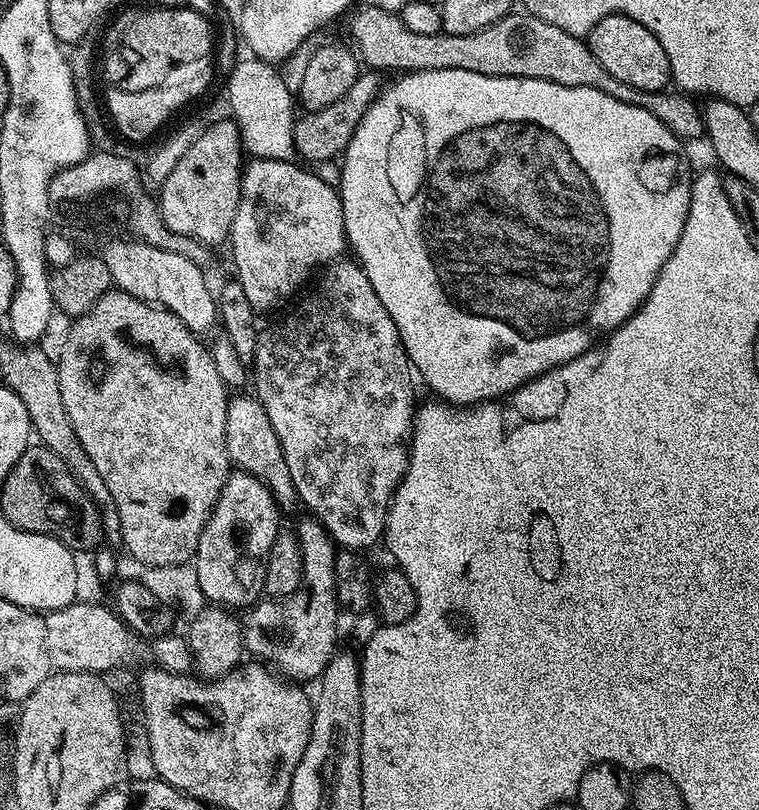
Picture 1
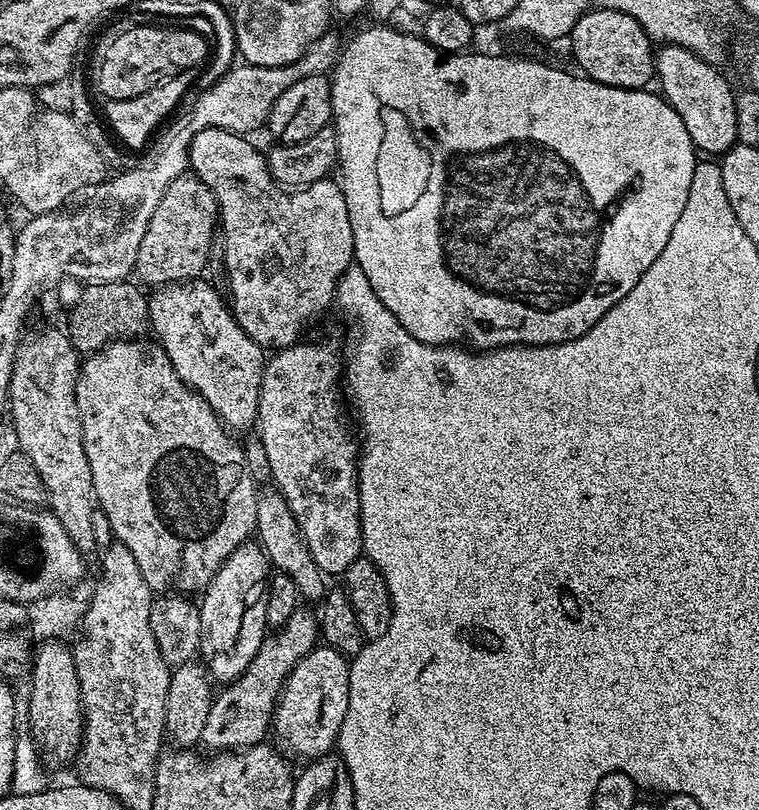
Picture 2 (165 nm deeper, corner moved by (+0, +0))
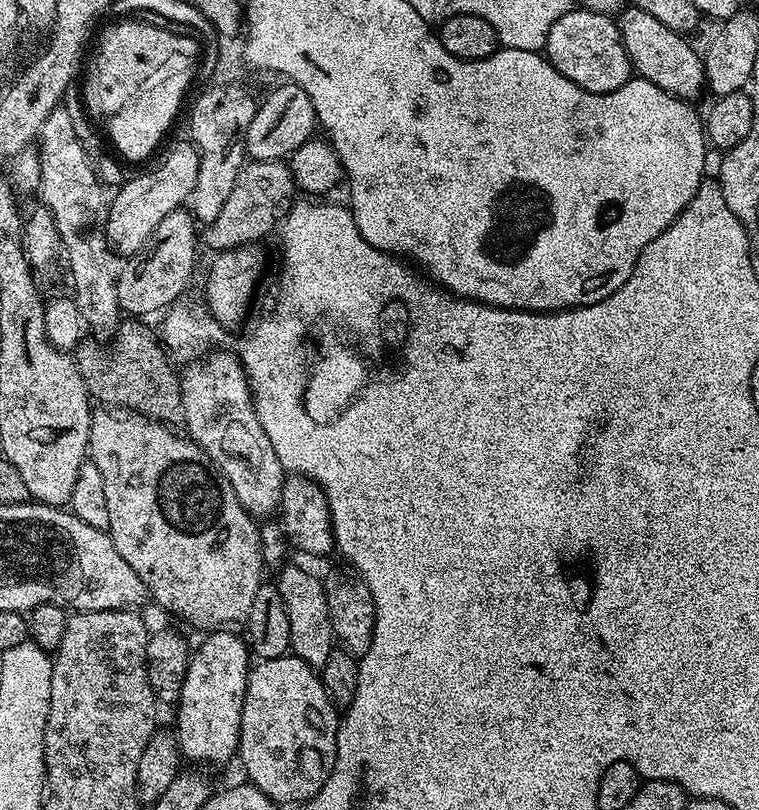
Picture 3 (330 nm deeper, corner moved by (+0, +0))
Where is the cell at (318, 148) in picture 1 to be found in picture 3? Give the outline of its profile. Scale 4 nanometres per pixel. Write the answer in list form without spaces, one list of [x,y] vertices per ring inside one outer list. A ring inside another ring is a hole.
[[[248,160],[238,170],[238,178],[234,178],[234,186],[222,205],[222,211],[214,222],[203,225],[202,244],[212,248],[213,253],[225,252],[231,248],[252,246],[263,236],[273,235],[280,221],[288,215],[298,189],[292,169],[284,160]]]

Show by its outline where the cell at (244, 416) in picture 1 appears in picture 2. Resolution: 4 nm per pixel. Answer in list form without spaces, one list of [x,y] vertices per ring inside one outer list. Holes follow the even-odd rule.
[[[268,490],[265,494],[256,497],[256,531],[255,539],[258,541],[264,553],[268,555],[269,565],[277,572],[284,572],[290,578],[294,578],[294,586],[300,591],[305,601],[319,601],[326,591],[325,573],[314,562],[314,558],[308,549],[308,543],[300,533],[298,522],[281,492]]]

